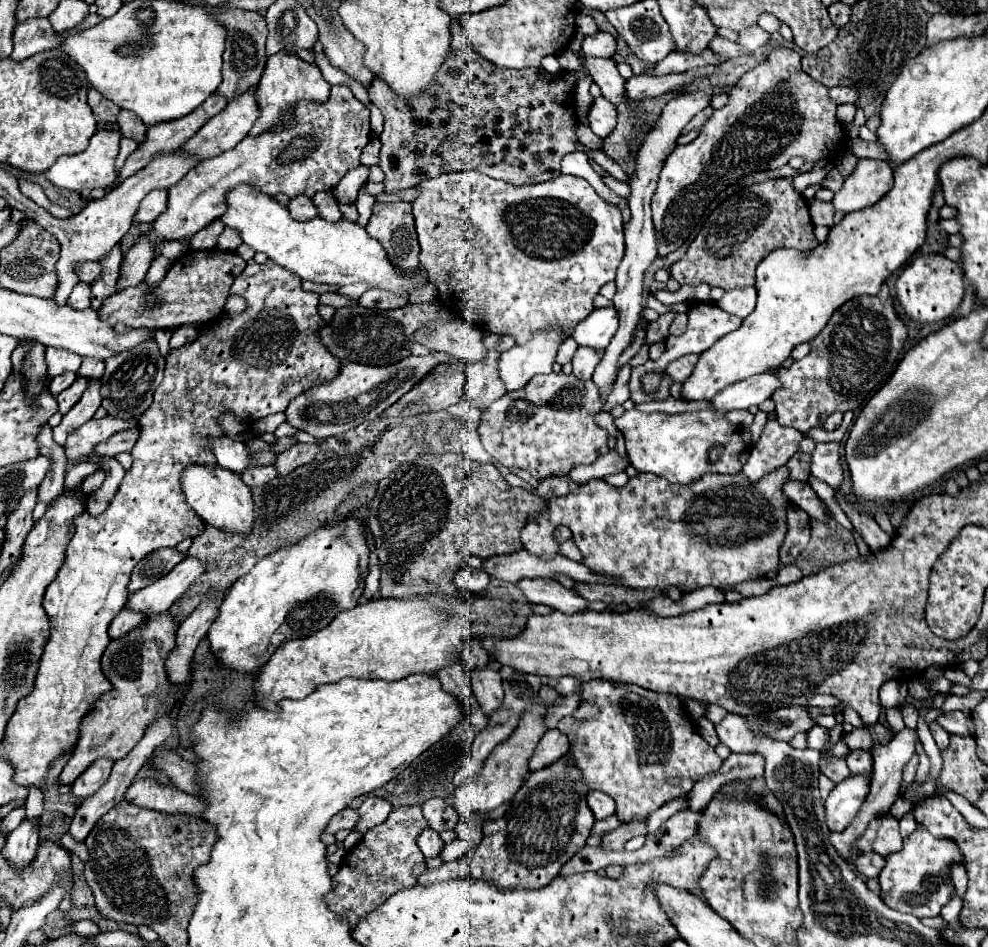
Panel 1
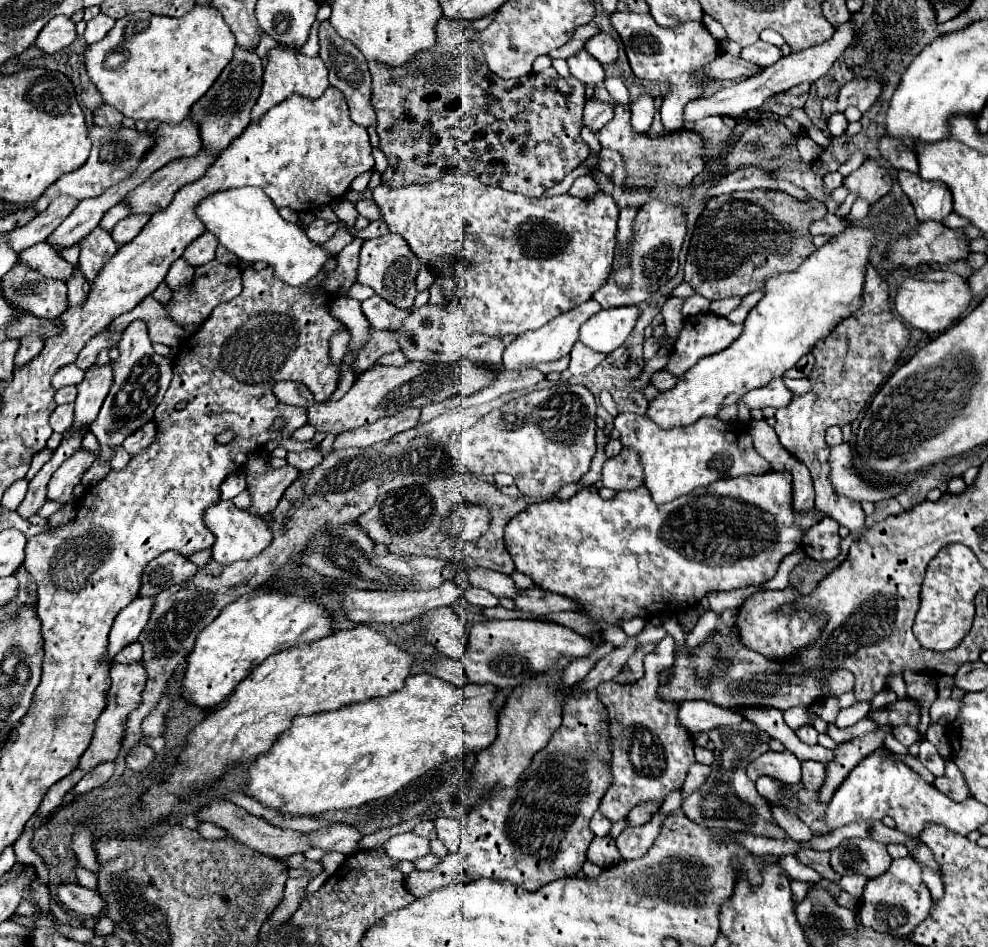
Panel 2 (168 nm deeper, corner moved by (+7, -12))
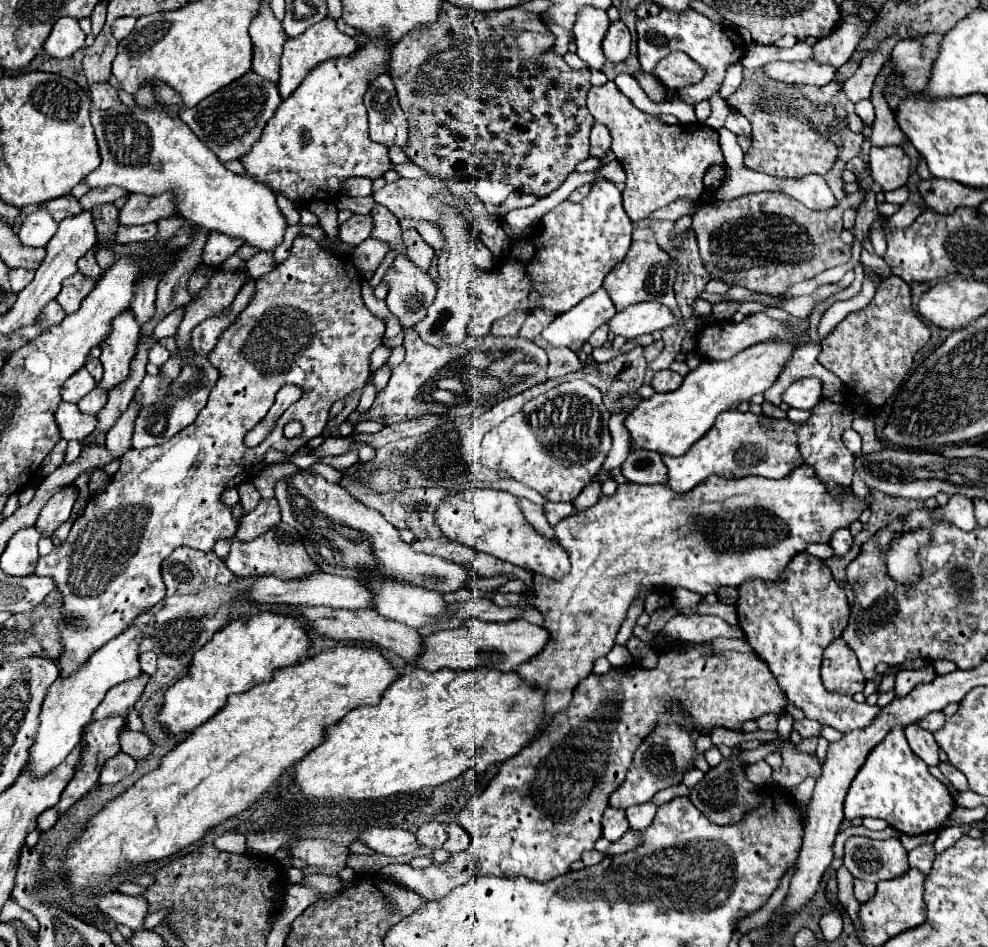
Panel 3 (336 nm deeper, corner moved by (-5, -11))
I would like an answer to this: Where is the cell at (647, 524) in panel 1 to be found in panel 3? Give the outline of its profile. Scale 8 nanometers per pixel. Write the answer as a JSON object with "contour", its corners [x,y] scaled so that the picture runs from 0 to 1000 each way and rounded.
{"contour":[[[812,490],[789,507],[769,503],[737,507],[719,503],[717,509],[709,509],[709,513],[696,522],[680,522],[676,513],[628,511],[623,524],[609,524],[605,532],[593,541],[583,539],[579,545],[571,547],[561,562],[563,570],[577,587],[579,604],[569,612],[540,608],[540,642],[551,650],[549,663],[553,663],[559,674],[555,676],[555,682],[543,691],[543,695],[536,695],[530,703],[526,703],[526,707],[522,707],[534,722],[553,729],[551,765],[555,765],[563,752],[575,748],[579,729],[599,710],[603,695],[617,688],[626,663],[650,621],[662,623],[664,619],[680,619],[696,621],[715,629],[733,619],[749,619],[757,610],[785,615],[808,583],[814,583],[822,572],[840,572],[844,560],[858,558],[877,536],[881,536],[881,532],[883,522],[874,528],[864,522],[862,526],[854,526],[854,530],[850,530],[850,526],[842,526],[834,509],[826,505],[822,492]]]}

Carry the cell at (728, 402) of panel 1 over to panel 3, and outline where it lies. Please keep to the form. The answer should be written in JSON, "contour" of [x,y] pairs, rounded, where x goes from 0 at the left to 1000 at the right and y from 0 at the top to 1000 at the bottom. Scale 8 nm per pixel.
{"contour":[[[812,399],[804,403],[791,418],[796,427],[810,433],[822,433],[832,422],[832,403],[830,399]]]}

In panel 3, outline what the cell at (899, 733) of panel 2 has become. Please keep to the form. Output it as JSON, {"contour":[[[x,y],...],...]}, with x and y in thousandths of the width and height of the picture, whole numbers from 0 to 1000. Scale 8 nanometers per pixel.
{"contour":[[[923,765],[923,767],[917,767],[917,779],[919,779],[923,794],[931,803],[935,803],[939,809],[949,807],[949,786],[947,786],[943,773],[933,771],[927,765]]]}

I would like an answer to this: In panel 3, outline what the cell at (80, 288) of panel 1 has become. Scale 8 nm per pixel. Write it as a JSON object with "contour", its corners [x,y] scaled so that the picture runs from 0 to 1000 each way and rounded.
{"contour":[[[97,262],[89,264],[81,275],[79,275],[79,283],[83,289],[91,291],[91,294],[101,294],[103,291],[103,283],[97,277]]]}

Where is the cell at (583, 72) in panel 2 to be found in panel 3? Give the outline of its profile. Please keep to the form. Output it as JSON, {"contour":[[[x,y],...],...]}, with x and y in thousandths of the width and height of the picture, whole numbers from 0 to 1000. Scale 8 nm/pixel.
{"contour":[[[591,6],[591,11],[587,11],[587,15],[583,15],[583,27],[581,27],[581,38],[583,38],[583,46],[585,46],[585,59],[595,68],[595,72],[603,72],[609,74],[609,68],[613,65],[611,57],[609,57],[609,42],[611,36],[615,34],[615,17],[611,11],[603,11],[603,8],[595,8]]]}

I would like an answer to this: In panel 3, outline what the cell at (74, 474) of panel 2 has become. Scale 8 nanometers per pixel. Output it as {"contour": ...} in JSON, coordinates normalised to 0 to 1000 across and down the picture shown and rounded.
{"contour":[[[69,513],[65,515],[63,520],[55,522],[49,532],[40,539],[40,545],[36,549],[36,560],[40,560],[45,566],[49,568],[55,568],[55,562],[57,558],[69,549],[71,541],[73,541],[73,534],[77,530],[79,522],[77,522],[77,515],[75,513]]]}

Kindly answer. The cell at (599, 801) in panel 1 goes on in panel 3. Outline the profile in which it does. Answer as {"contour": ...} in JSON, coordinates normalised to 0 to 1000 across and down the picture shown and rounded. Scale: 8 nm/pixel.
{"contour":[[[615,851],[609,862],[609,883],[617,889],[623,889],[634,876],[636,876],[636,866],[632,855],[623,855]]]}

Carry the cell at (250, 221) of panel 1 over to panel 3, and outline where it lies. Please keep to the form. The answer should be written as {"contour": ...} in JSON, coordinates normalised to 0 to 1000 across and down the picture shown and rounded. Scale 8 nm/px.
{"contour":[[[123,110],[113,116],[95,116],[91,122],[103,165],[103,173],[87,186],[87,192],[93,199],[105,199],[115,194],[128,199],[130,203],[142,203],[150,207],[174,203],[180,226],[198,239],[247,251],[251,258],[263,264],[277,264],[285,256],[291,237],[279,215],[277,203],[265,194],[259,194],[251,186],[241,186],[233,182],[180,122],[166,120],[166,114],[148,114],[148,118],[134,118]]]}

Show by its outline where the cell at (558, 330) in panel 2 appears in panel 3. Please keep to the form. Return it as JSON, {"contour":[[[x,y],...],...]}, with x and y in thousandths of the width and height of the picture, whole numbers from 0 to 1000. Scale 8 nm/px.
{"contour":[[[611,304],[597,310],[579,327],[567,332],[553,348],[549,348],[549,357],[559,365],[577,365],[579,361],[593,361],[595,355],[615,340],[623,332],[623,325]]]}

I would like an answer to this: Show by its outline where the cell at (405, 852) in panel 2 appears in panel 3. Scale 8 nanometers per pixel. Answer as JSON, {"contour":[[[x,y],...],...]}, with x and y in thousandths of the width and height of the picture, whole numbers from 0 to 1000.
{"contour":[[[374,872],[368,879],[364,879],[362,887],[366,887],[372,895],[379,900],[391,902],[391,904],[411,904],[423,898],[421,883],[411,879],[411,876],[401,876],[401,874],[383,874]]]}

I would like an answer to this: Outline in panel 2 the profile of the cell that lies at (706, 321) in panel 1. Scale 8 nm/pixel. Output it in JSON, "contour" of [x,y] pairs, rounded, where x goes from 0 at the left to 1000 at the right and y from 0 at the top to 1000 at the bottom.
{"contour":[[[721,331],[694,335],[680,377],[672,390],[680,392],[682,396],[692,396],[700,385],[704,385],[706,379],[735,369],[743,358],[749,356],[749,352],[751,343],[739,341],[735,335]]]}

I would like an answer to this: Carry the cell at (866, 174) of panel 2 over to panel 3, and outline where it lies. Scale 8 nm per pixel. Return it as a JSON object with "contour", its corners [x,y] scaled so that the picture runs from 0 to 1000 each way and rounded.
{"contour":[[[883,154],[881,180],[885,192],[889,192],[895,203],[901,203],[917,194],[921,182],[921,167],[911,154]]]}

